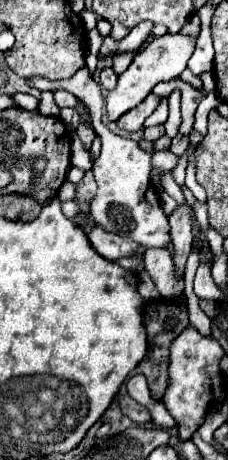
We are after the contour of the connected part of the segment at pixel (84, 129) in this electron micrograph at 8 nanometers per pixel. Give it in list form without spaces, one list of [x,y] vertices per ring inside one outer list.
[[[80,120],[78,128],[76,128],[76,134],[78,134],[78,138],[84,142],[84,148],[86,148],[86,150],[90,150],[90,144],[92,144],[92,140],[94,140],[94,136],[96,136],[94,128],[92,128],[88,122]]]

